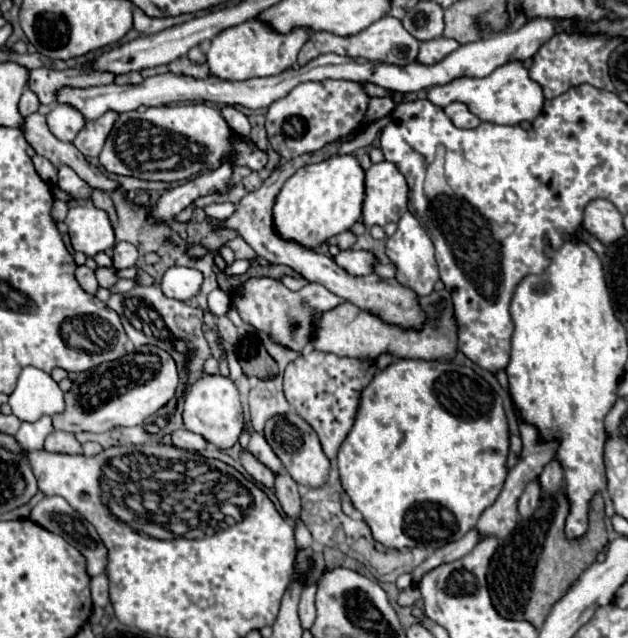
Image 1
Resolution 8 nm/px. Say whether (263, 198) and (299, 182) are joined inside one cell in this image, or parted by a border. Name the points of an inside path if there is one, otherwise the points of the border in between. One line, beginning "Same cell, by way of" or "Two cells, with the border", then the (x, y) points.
Two cells, with the border (297, 243), (284, 241), (274, 231), (272, 209), (277, 194), (280, 192), (282, 185), (298, 169), (337, 156)

